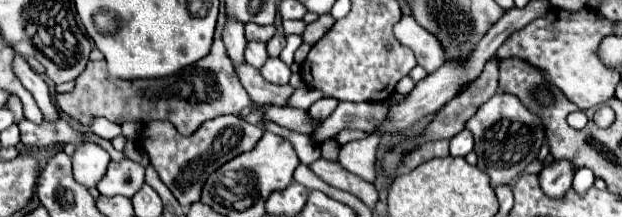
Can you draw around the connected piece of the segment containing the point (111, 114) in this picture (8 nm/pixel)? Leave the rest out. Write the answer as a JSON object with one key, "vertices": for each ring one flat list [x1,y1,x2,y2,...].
{"vertices":[[213,41,211,53,195,65,161,79,115,79,109,75,105,61,91,61,87,69,75,79,73,91,61,95,57,93,55,103,59,111,77,119,79,123,91,123,95,117,105,117,113,123,171,121,181,135,195,133,207,119,229,113,239,115,245,107,253,107,253,101,233,71,223,41]]}

